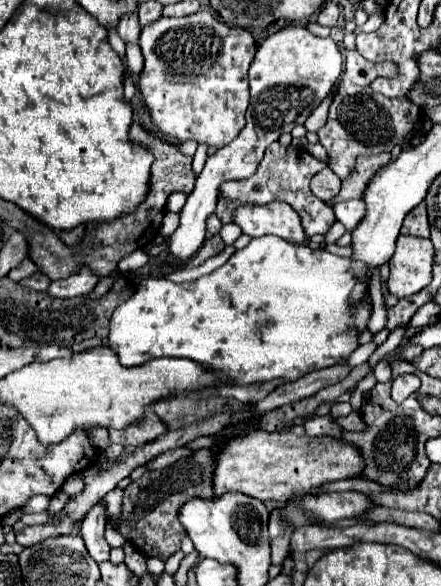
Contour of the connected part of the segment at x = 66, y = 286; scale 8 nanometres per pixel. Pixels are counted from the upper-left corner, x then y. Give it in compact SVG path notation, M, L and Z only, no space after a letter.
M82 268L82 272L66 278L66 280L58 280L52 282L48 286L48 294L52 298L72 298L72 296L84 296L88 294L98 282L98 276L94 276L92 272L86 272L86 268Z

